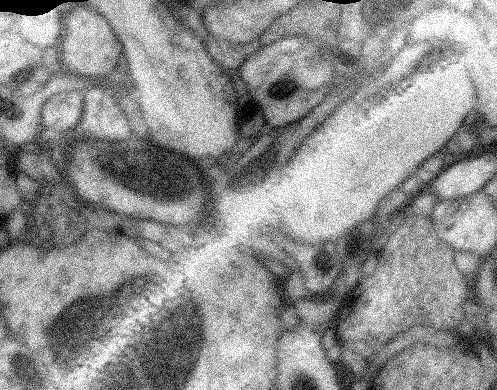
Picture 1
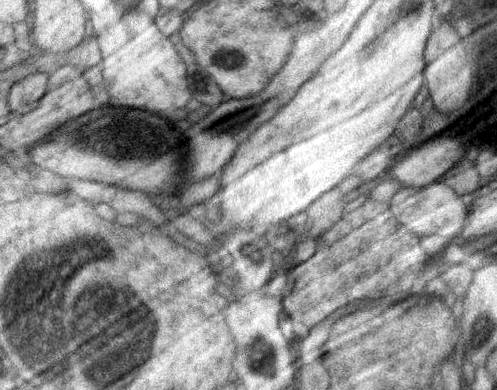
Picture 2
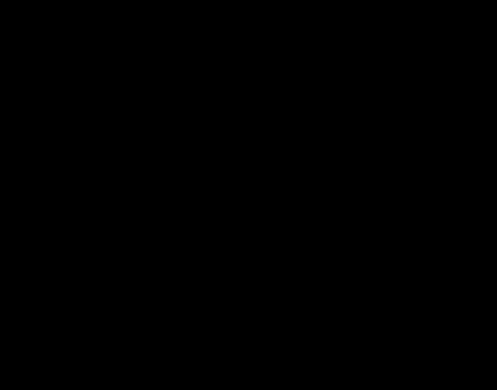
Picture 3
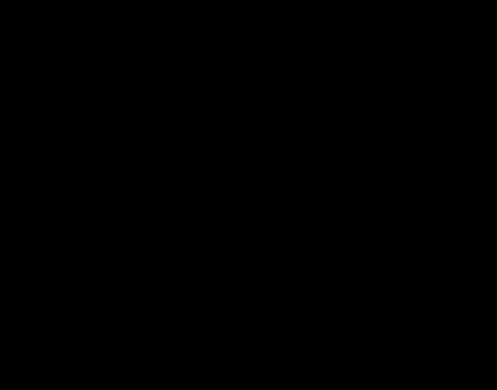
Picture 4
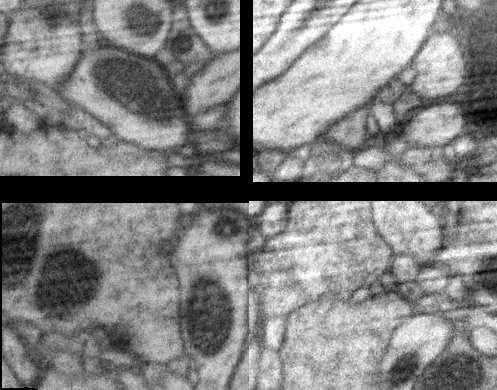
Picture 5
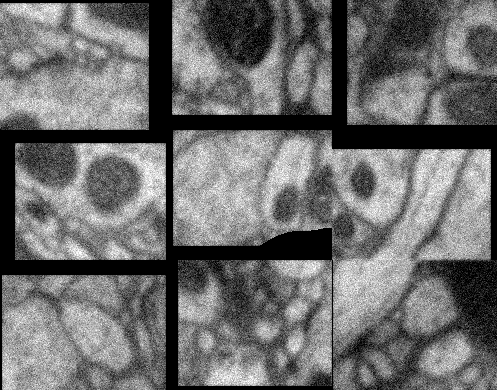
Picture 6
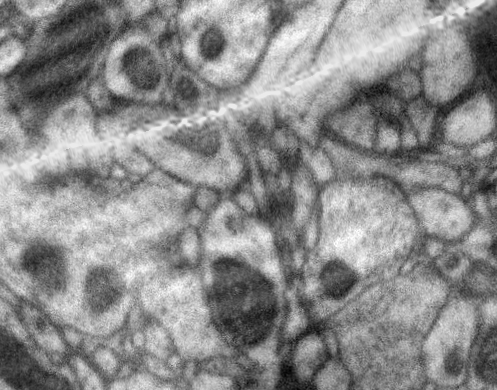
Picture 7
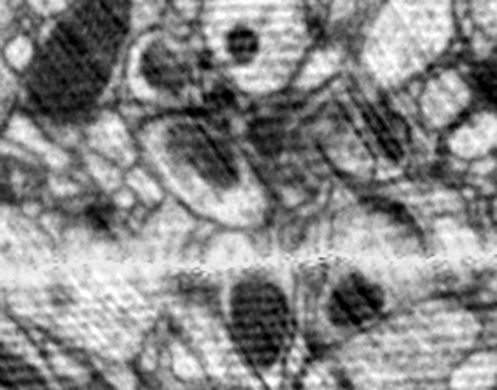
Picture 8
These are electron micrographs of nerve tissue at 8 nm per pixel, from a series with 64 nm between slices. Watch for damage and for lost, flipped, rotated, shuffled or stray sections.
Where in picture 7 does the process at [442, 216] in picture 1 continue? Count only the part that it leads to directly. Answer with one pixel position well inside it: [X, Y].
[443, 215]

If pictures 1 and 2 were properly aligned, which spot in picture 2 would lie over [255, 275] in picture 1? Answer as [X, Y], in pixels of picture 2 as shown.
[186, 261]

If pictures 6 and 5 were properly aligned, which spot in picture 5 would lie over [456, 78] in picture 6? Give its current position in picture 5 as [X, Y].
[107, 49]

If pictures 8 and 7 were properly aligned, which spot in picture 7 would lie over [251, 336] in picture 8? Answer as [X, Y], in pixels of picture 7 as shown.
[230, 310]

